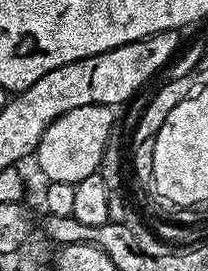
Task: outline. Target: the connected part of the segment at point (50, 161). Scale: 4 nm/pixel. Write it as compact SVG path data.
M81 105L81 109L73 109L57 117L57 121L45 129L39 142L37 160L43 170L44 180L75 184L96 174L105 153L105 145L112 138L111 126L115 123L115 113L110 107Z

